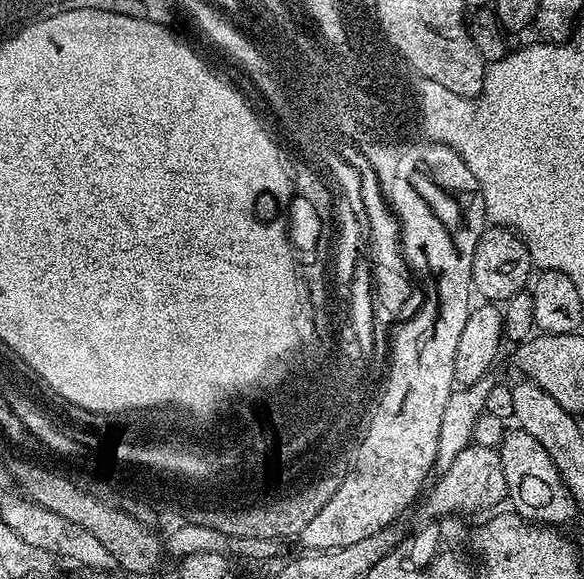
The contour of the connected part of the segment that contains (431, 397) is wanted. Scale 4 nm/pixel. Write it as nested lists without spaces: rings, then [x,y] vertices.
[[[417,140],[416,150],[409,150],[409,154],[401,158],[401,170],[397,170],[397,186],[393,186],[393,194],[388,201],[397,213],[396,221],[401,227],[401,250],[405,254],[405,264],[415,275],[416,281],[418,278],[425,285],[425,295],[421,298],[421,307],[398,330],[396,327],[392,335],[391,355],[387,360],[387,366],[391,368],[391,380],[381,390],[381,399],[377,402],[377,411],[369,418],[365,438],[363,434],[357,443],[357,454],[354,456],[356,471],[348,481],[337,485],[331,500],[316,513],[299,535],[299,542],[309,552],[334,550],[359,540],[367,540],[367,536],[375,536],[375,532],[394,525],[398,521],[397,517],[417,497],[422,497],[426,489],[425,481],[429,473],[434,473],[437,464],[439,423],[443,421],[443,408],[447,408],[447,400],[455,389],[455,348],[467,325],[471,309],[469,294],[473,285],[473,253],[475,244],[479,244],[479,236],[487,228],[479,180],[471,176],[471,168],[467,168],[467,164],[463,164],[461,157],[451,148],[432,140]]]

